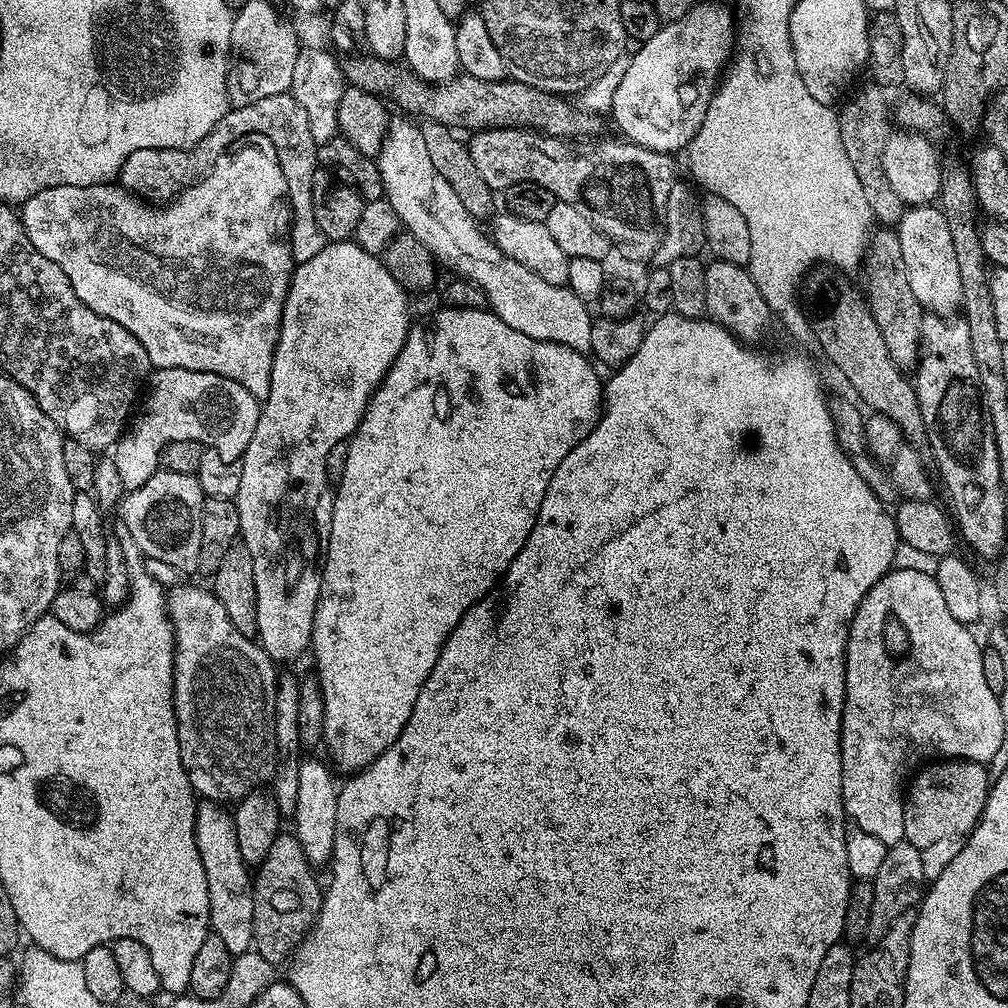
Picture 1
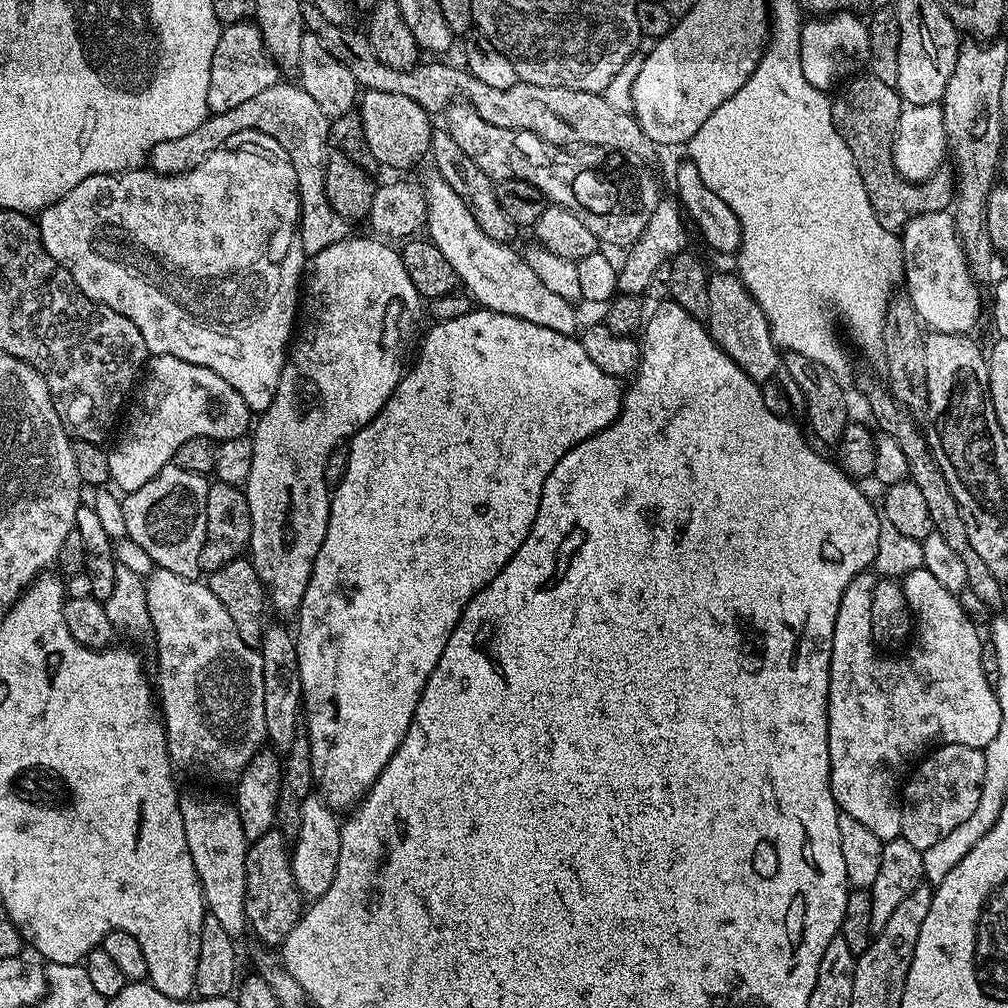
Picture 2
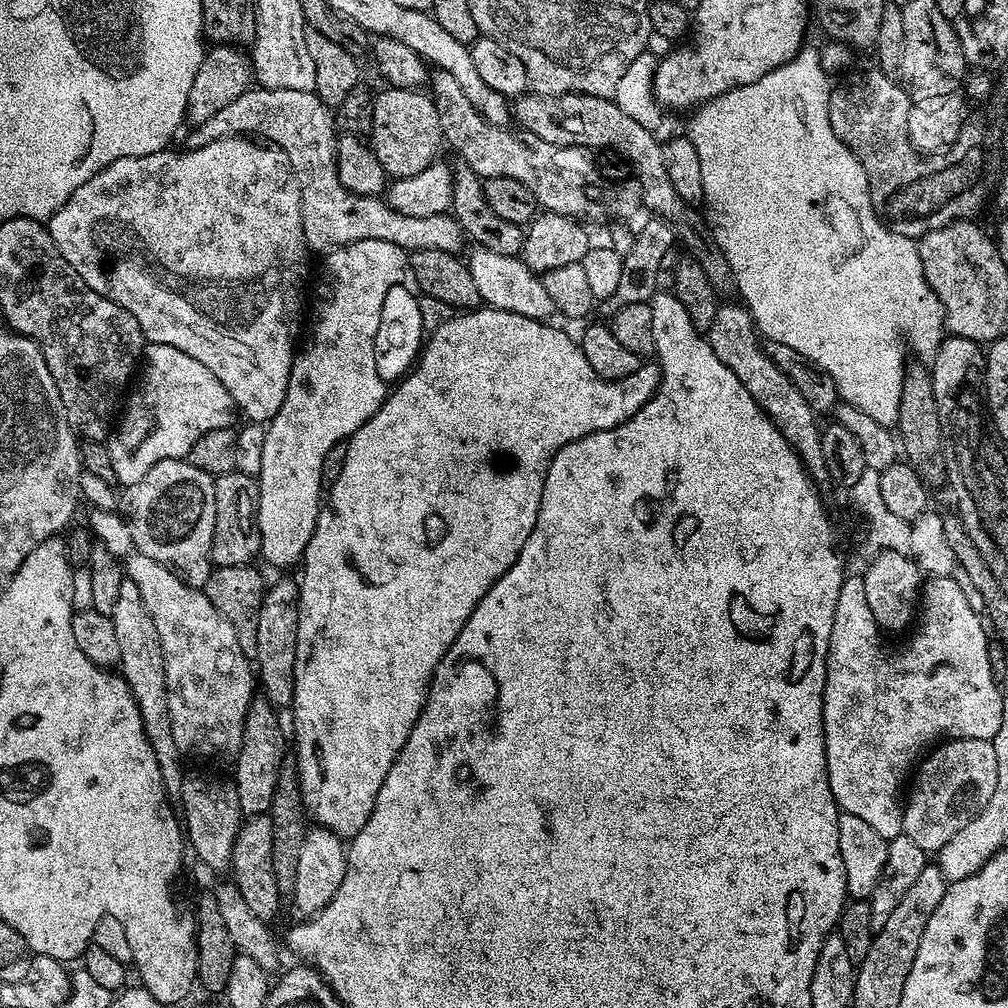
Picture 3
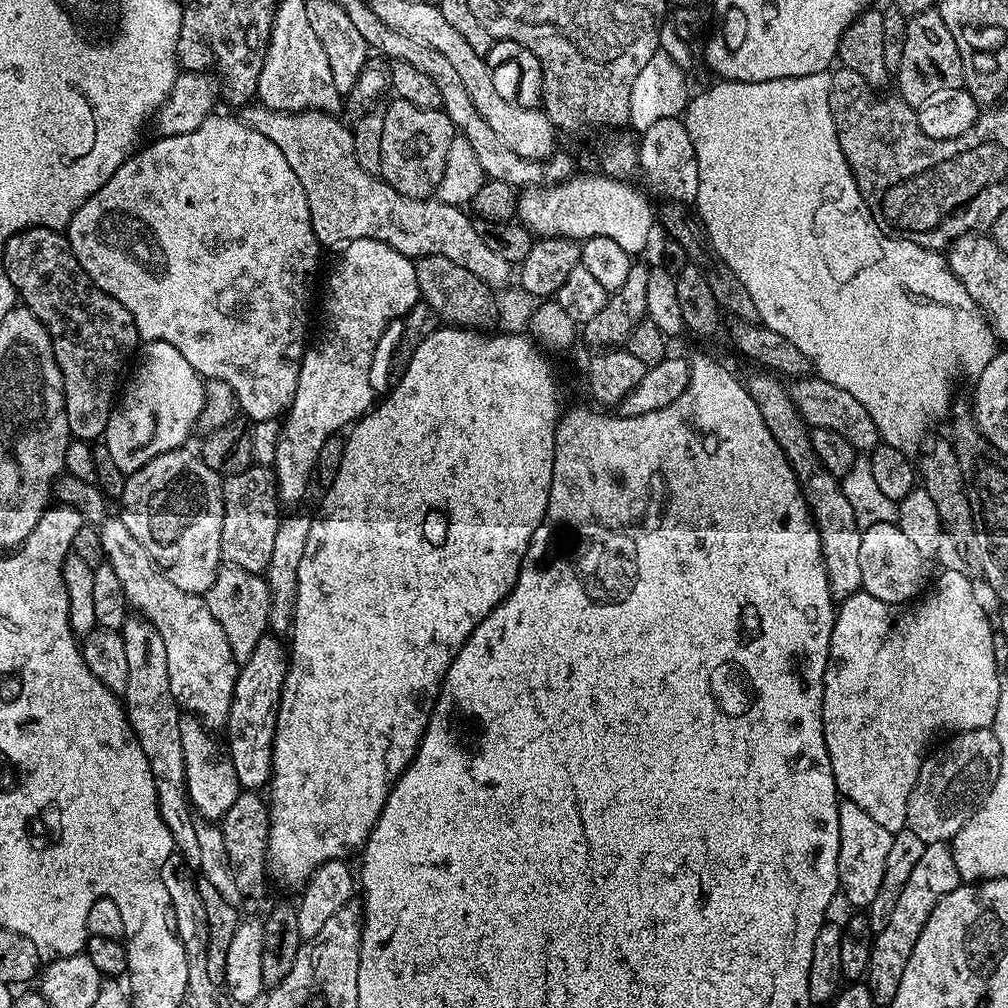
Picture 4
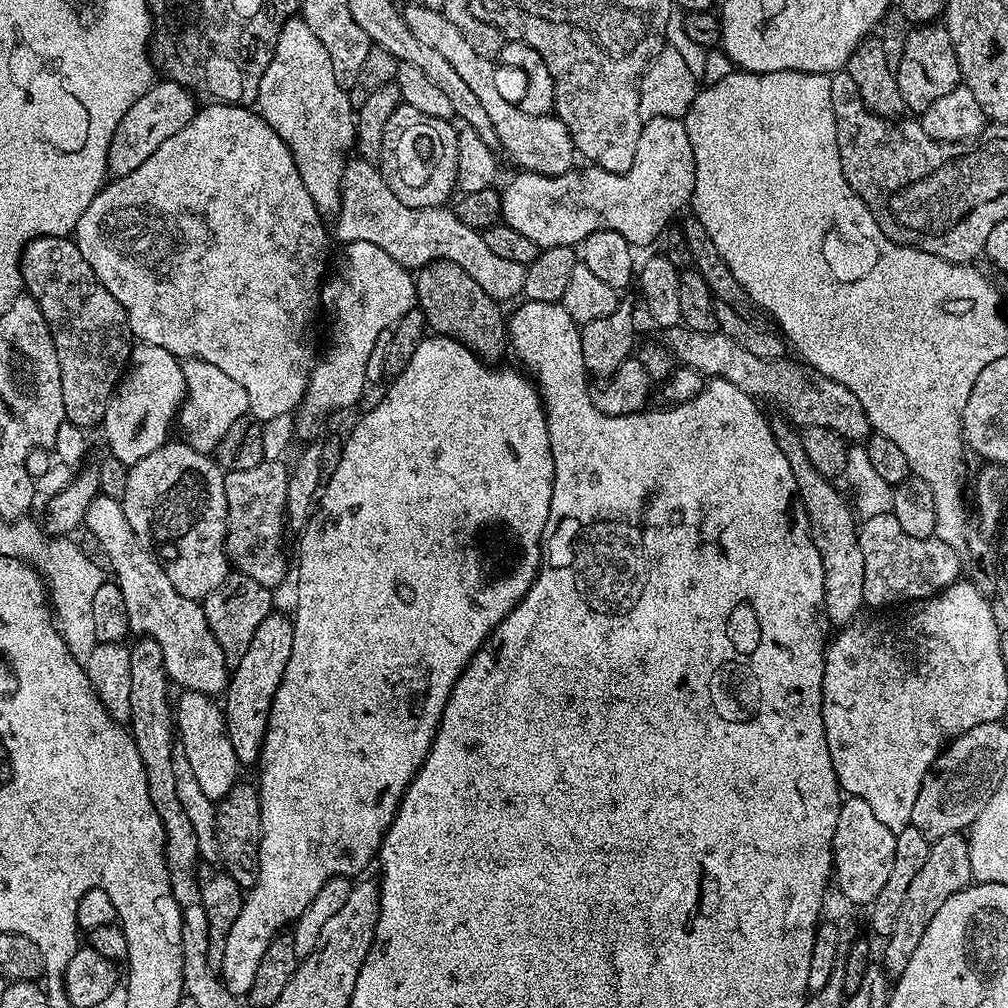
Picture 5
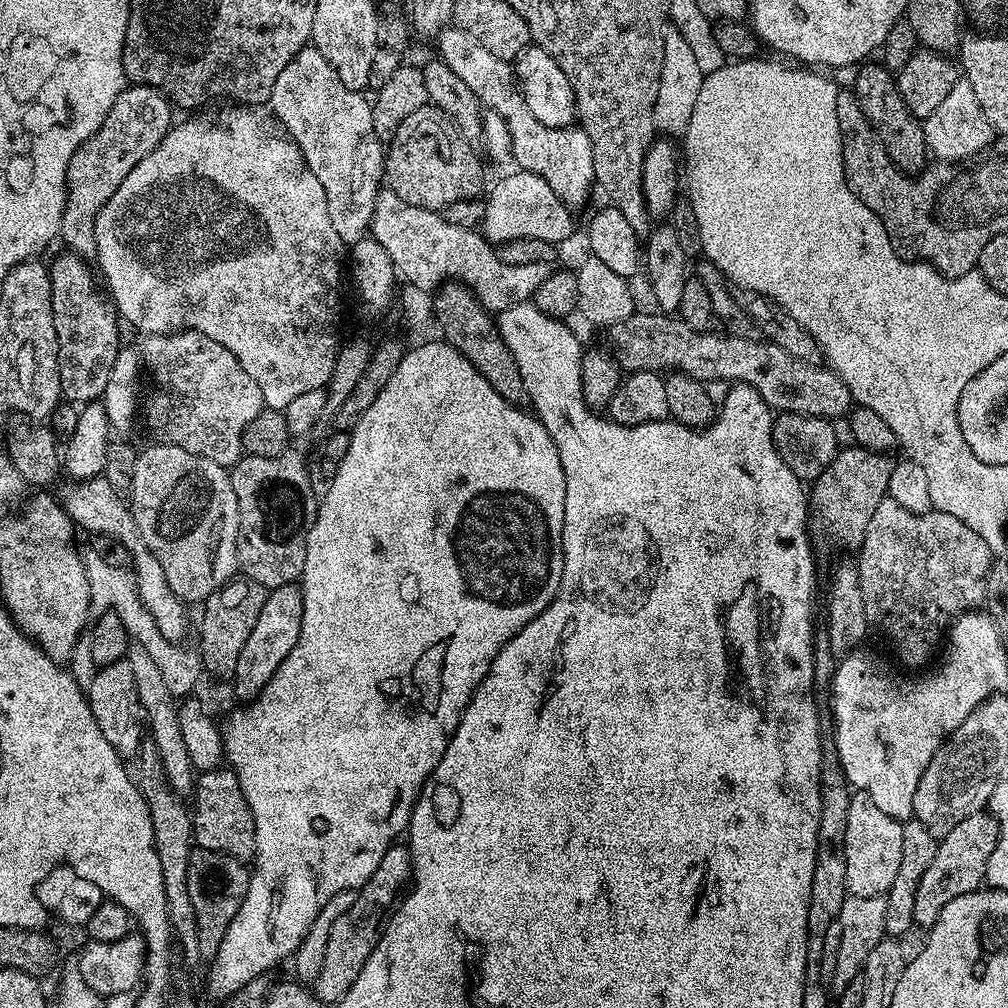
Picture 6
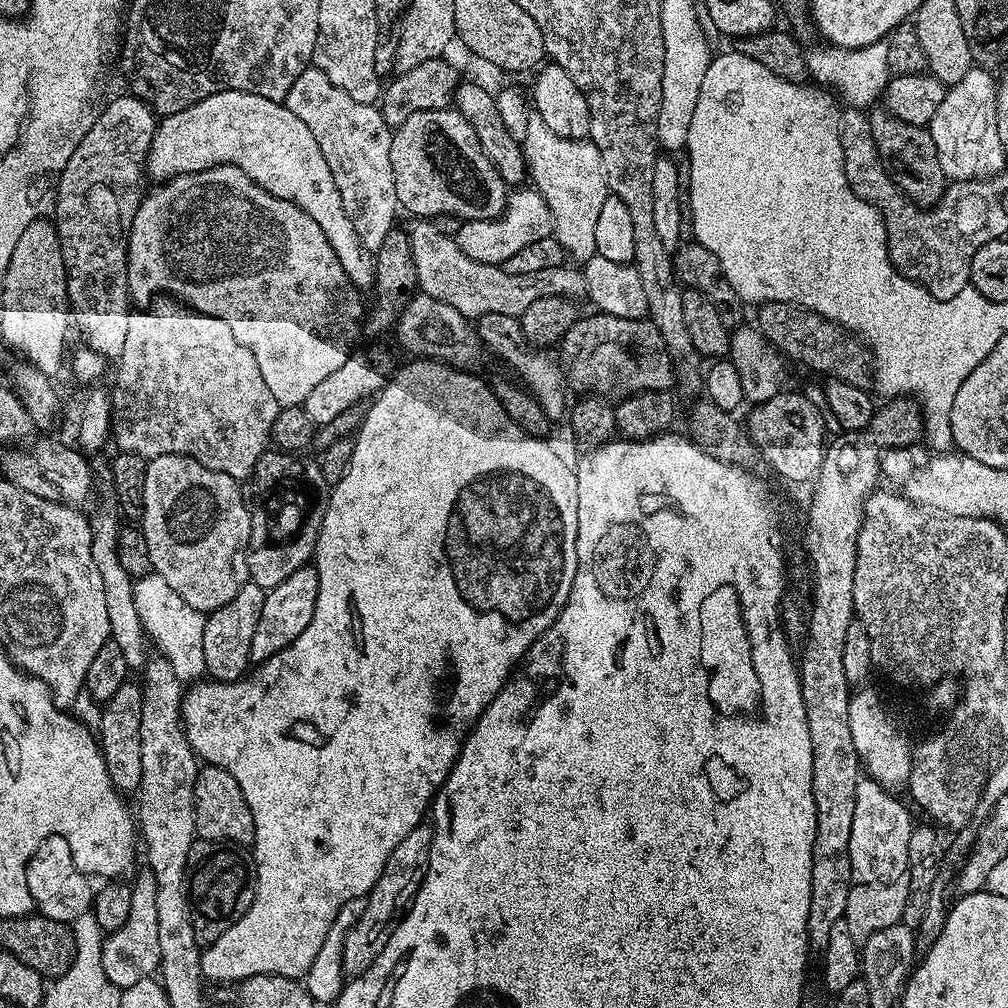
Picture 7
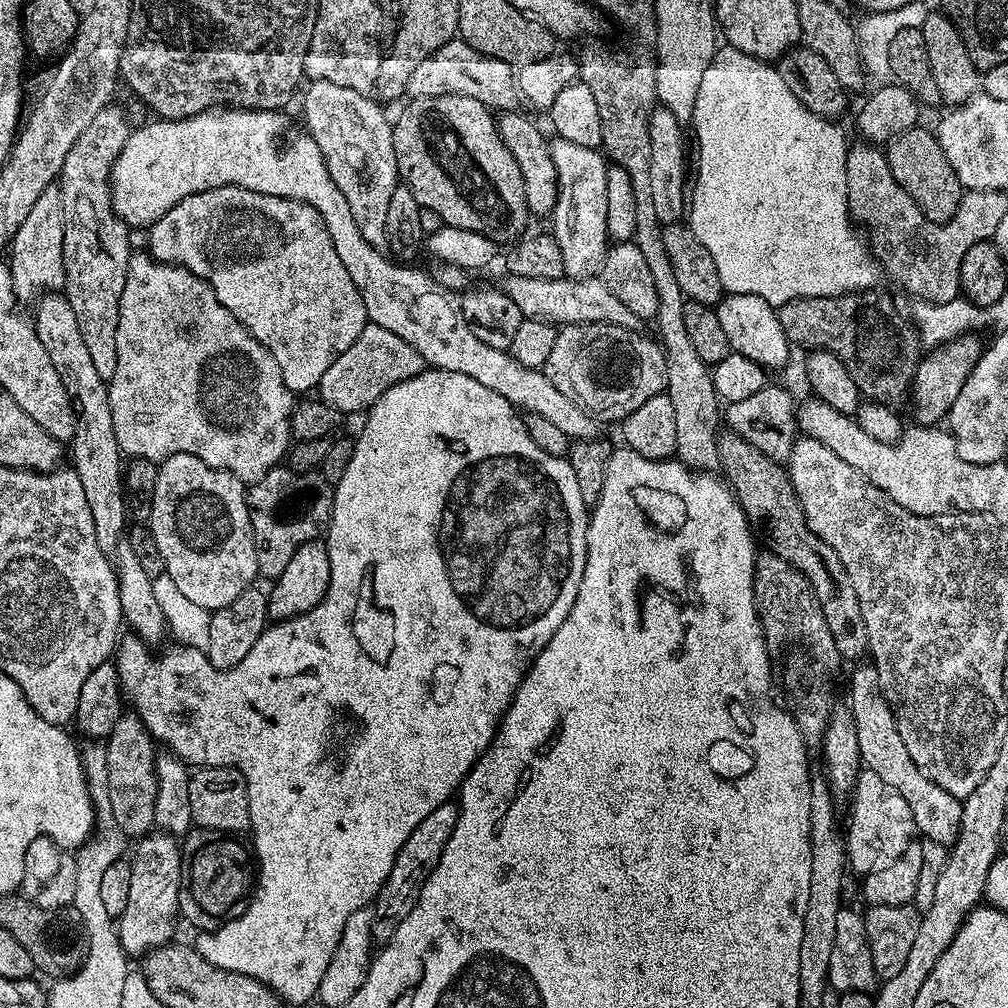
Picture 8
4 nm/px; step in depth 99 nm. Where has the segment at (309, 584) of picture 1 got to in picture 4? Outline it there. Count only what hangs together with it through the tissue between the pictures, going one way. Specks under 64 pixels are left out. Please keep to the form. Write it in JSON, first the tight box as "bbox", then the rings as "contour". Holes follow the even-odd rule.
{"bbox":[274,238,422,505],"contour":[[[370,238],[349,240],[343,248],[344,253],[341,254],[340,261],[333,266],[332,273],[324,284],[324,321],[320,324],[320,337],[307,345],[298,370],[298,390],[282,420],[274,471],[278,495],[285,505],[303,498],[304,491],[308,488],[308,480],[310,484],[313,479],[322,442],[326,442],[328,436],[337,435],[343,424],[351,425],[373,407],[370,362],[374,357],[375,347],[394,317],[405,317],[408,311],[422,300],[416,266],[409,257],[403,256],[386,242]]]}

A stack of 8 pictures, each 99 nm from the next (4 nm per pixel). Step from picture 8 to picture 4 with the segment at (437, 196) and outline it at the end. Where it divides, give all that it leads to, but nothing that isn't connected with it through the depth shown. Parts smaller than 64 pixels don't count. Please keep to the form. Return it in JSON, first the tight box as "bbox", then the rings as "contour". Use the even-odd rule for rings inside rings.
{"bbox":[379,98,454,200],"contour":[[[399,98],[384,108],[382,122],[382,166],[379,175],[398,194],[426,200],[435,193],[446,167],[446,156],[454,135],[450,118],[438,108],[419,108]]]}

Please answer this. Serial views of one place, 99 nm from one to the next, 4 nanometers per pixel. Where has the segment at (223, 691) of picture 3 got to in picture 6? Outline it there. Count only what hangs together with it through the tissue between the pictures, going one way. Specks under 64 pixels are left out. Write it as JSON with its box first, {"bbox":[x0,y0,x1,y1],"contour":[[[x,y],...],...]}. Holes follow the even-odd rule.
{"bbox":[62,474,188,642],"contour":[[[103,474],[95,476],[92,480],[81,480],[71,485],[73,488],[62,499],[62,507],[67,516],[72,519],[77,529],[85,528],[88,532],[105,532],[116,540],[124,543],[126,551],[132,555],[131,571],[134,573],[136,589],[140,595],[140,601],[144,609],[158,622],[158,630],[162,630],[162,638],[173,642],[180,639],[188,632],[188,612],[185,601],[170,590],[166,578],[162,574],[162,566],[158,566],[158,560],[154,558],[152,551],[144,545],[140,538],[140,532],[136,529],[136,523],[132,517],[132,509],[117,495],[116,491],[106,482]]]}

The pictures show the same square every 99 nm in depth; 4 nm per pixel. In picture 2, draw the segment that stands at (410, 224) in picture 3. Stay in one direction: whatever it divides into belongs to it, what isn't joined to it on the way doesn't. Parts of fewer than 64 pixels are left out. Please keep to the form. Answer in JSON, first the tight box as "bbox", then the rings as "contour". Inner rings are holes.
{"bbox":[146,82,349,257],"contour":[[[277,82],[273,88],[262,90],[262,94],[254,94],[254,98],[242,102],[242,106],[211,113],[197,128],[190,130],[190,134],[158,142],[148,149],[146,164],[151,171],[161,172],[164,176],[176,176],[179,172],[188,172],[208,153],[217,151],[235,132],[252,131],[273,136],[280,143],[279,151],[292,163],[296,175],[296,189],[300,192],[300,247],[309,257],[314,257],[326,250],[326,246],[349,239],[349,221],[339,216],[328,204],[328,196],[324,192],[325,133],[317,115],[308,114],[310,101],[303,88],[292,84]]]}

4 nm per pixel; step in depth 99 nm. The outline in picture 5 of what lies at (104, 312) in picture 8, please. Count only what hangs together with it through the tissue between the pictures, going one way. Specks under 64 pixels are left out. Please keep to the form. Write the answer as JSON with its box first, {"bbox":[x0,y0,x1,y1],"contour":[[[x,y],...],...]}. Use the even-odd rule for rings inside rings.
{"bbox":[108,78,196,178],"contour":[[[167,78],[161,81],[161,84],[160,81],[153,83],[146,94],[139,96],[134,106],[130,106],[130,110],[126,110],[126,114],[118,122],[108,151],[108,167],[113,177],[119,178],[127,172],[138,170],[138,166],[142,166],[142,162],[146,162],[146,158],[150,158],[150,154],[154,154],[154,150],[158,150],[158,146],[166,142],[166,138],[178,134],[178,130],[182,130],[182,126],[186,126],[186,122],[196,116],[196,97],[178,82]]]}

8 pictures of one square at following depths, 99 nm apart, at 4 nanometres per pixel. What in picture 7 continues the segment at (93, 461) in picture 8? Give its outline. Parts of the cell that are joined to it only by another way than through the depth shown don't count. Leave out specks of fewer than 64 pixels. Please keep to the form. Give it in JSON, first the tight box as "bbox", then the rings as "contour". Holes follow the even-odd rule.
{"bbox":[91,511,150,670],"contour":[[[115,511],[113,512],[91,513],[94,566],[98,566],[98,574],[102,578],[102,590],[106,590],[106,614],[110,614],[110,639],[122,650],[129,669],[140,670],[150,659],[150,651],[148,652],[150,646],[146,641],[142,622],[138,618],[138,610],[132,601],[133,577],[128,577],[128,572],[120,561],[121,517]]]}

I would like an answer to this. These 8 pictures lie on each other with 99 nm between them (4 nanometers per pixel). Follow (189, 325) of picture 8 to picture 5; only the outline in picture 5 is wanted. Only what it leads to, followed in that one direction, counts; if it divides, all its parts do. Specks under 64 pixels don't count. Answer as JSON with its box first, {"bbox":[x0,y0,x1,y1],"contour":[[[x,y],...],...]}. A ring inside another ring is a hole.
{"bbox":[178,358,249,453],"contour":[[[188,358],[183,361],[182,367],[187,391],[178,413],[178,428],[180,424],[183,443],[189,444],[196,452],[215,453],[222,438],[226,438],[226,430],[230,430],[238,418],[249,415],[246,390],[238,386],[230,374],[222,374],[218,366],[205,360]]]}

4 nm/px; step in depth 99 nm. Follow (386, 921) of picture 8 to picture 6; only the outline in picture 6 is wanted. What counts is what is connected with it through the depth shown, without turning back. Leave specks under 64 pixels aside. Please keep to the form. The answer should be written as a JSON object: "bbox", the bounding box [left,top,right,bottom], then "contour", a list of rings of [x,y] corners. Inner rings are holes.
{"bbox":[314,847,412,1006],"contour":[[[407,847],[388,848],[386,854],[382,854],[382,862],[378,862],[378,870],[374,870],[374,874],[370,874],[368,881],[356,892],[354,906],[350,906],[346,914],[342,914],[342,918],[334,922],[330,930],[330,942],[326,942],[322,974],[318,974],[314,985],[315,996],[325,1006],[335,1006],[344,997],[346,990],[350,990],[350,986],[358,982],[358,974],[362,974],[366,958],[374,954],[380,941],[380,933],[409,883],[411,870],[412,857]]]}

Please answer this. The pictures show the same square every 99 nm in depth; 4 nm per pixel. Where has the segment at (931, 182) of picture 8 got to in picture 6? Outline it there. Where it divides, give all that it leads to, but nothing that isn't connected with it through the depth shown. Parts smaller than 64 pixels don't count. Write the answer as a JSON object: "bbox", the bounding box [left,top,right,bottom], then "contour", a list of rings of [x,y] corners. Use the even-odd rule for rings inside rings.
{"bbox":[854,62,930,174],"contour":[[[864,62],[856,68],[856,83],[854,85],[856,100],[860,103],[862,114],[868,119],[868,125],[876,132],[876,136],[880,140],[880,145],[886,150],[890,162],[894,162],[894,166],[905,174],[919,174],[924,171],[930,160],[928,143],[924,137],[924,125],[917,117],[910,114],[906,102],[902,102],[902,94],[896,85],[895,75],[889,69],[885,68],[883,63],[872,63]]]}

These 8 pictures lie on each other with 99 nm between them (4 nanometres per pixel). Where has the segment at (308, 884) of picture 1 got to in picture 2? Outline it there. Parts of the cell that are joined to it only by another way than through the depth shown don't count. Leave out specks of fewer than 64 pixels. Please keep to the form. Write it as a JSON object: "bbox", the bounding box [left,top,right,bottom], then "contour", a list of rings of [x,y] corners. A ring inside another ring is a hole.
{"bbox":[244,826,302,946],"contour":[[[273,826],[269,832],[262,834],[262,838],[251,841],[248,846],[244,919],[247,927],[253,928],[268,943],[265,945],[280,946],[290,930],[300,921],[301,915],[302,897],[294,882],[290,844],[280,829]]]}

